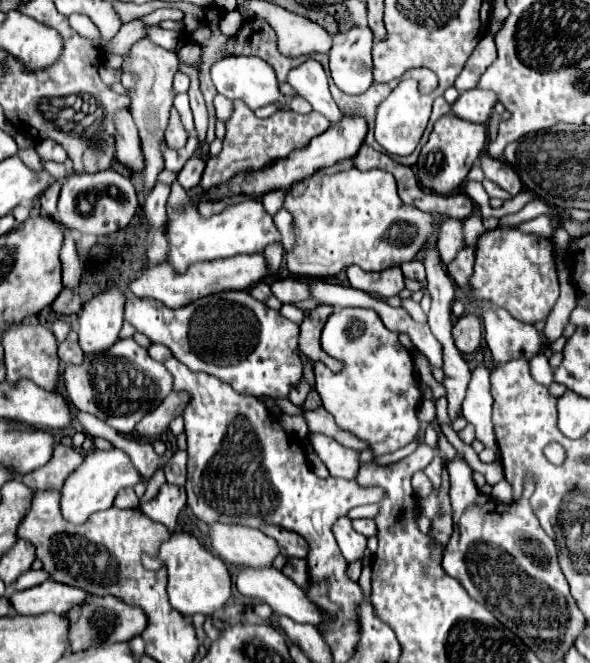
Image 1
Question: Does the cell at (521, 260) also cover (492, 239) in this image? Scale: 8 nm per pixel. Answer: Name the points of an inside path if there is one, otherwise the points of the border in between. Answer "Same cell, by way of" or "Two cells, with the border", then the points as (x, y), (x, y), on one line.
Same cell, by way of (485, 249)

